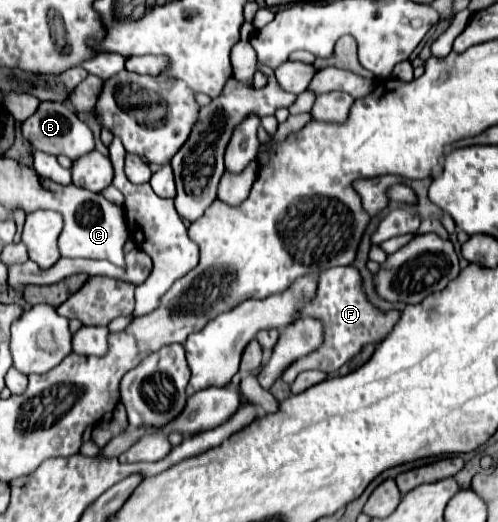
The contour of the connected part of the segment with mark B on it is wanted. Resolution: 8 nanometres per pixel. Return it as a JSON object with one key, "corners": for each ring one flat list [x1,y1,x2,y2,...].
{"corners":[[40,102,38,110,20,124,20,130,22,130,22,136,30,142,30,146,34,150,40,150,40,152,46,152,52,156,64,154,70,160,74,160,74,158,94,150,94,138,92,138,90,128,68,106,64,106,60,102]]}

